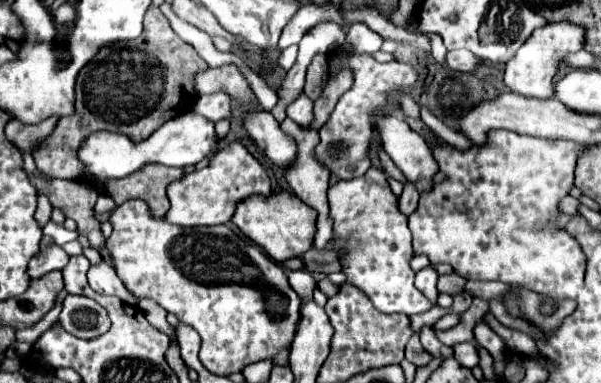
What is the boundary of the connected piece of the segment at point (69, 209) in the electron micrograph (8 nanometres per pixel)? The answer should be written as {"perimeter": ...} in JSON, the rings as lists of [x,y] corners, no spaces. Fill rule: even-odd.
{"perimeter":[[[31,177],[31,183],[39,189],[39,193],[49,197],[53,207],[63,207],[65,215],[77,221],[79,233],[89,239],[93,249],[101,249],[105,245],[105,237],[101,235],[99,221],[93,213],[99,193],[91,185],[73,179],[55,179],[45,185],[37,177]]]}

